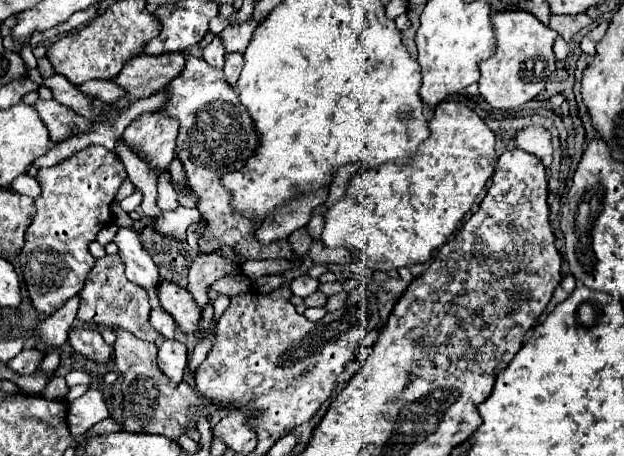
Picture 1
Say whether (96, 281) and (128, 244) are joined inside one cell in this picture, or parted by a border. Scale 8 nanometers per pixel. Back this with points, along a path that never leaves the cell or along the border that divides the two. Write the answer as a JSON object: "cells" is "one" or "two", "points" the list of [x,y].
{"cells":"two","points":[[117,254],[122,260],[125,276],[131,282],[143,287],[144,291],[147,291],[148,295],[152,296]]}

